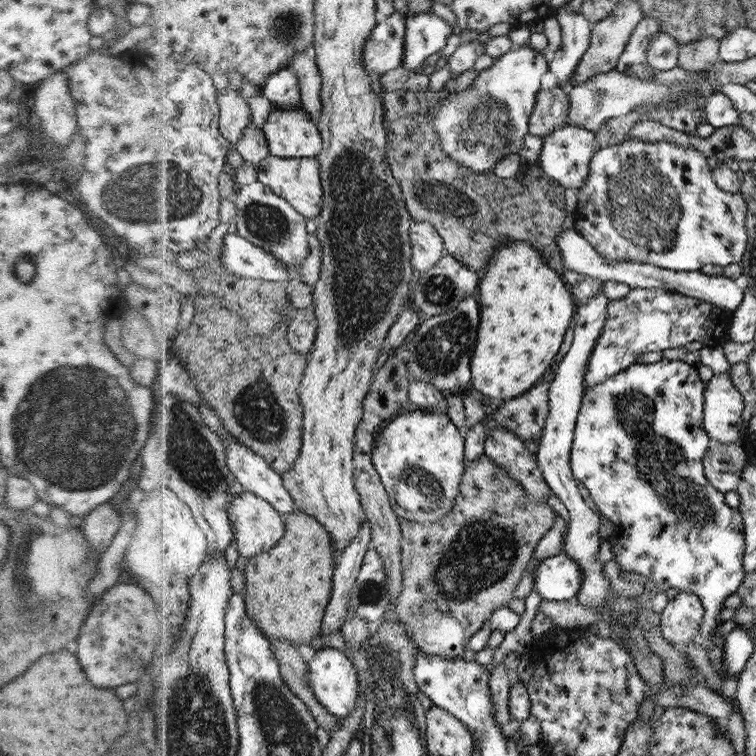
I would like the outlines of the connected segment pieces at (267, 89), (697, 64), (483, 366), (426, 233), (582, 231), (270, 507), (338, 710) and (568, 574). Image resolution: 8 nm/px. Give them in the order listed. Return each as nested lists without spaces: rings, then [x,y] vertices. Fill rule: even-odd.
[[[282,69],[269,78],[264,87],[265,96],[282,110],[302,110],[300,76],[294,70]]]
[[[711,38],[690,41],[680,46],[677,66],[688,72],[706,71],[720,60],[720,48],[717,40]]]
[[[514,240],[498,248],[498,252],[486,264],[484,280],[478,282],[477,294],[482,300],[482,326],[477,333],[476,350],[472,360],[472,390],[502,402],[518,398],[533,388],[550,368],[558,348],[562,346],[564,334],[570,328],[574,312],[574,300],[564,286],[558,270],[548,264],[533,245],[522,240]]]
[[[429,223],[414,224],[410,242],[413,244],[413,265],[417,274],[430,270],[446,253],[442,237]]]
[[[628,138],[621,144],[614,144],[612,147],[600,147],[590,164],[589,178],[586,179],[584,186],[577,193],[578,208],[575,212],[577,224],[574,225],[574,230],[580,236],[586,237],[586,240],[589,240],[589,243],[610,264],[625,262],[653,264],[658,265],[660,268],[670,268],[670,270],[678,272],[700,271],[705,264],[719,264],[722,267],[741,264],[749,242],[749,230],[745,224],[748,220],[748,202],[741,192],[726,192],[720,188],[714,179],[713,171],[707,165],[707,157],[704,153],[697,152],[696,149],[686,149],[681,145],[673,144],[673,142],[674,140],[657,140],[653,143]]]
[[[245,489],[234,499],[230,509],[231,519],[236,528],[236,543],[238,550],[247,560],[262,554],[276,546],[286,534],[286,524],[279,510],[265,498]]]
[[[334,647],[320,648],[309,663],[310,684],[315,696],[332,714],[338,718],[349,718],[353,715],[358,703],[358,692],[361,691],[360,677],[354,661],[346,651]]]
[[[568,555],[546,557],[535,571],[534,591],[545,600],[562,602],[578,595],[584,572]]]

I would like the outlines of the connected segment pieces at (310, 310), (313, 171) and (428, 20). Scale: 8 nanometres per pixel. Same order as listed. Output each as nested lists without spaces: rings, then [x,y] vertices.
[[[312,305],[305,309],[299,309],[288,332],[292,346],[298,352],[310,356],[316,346],[318,330],[319,320],[317,317],[317,307]]]
[[[270,155],[259,165],[259,180],[286,197],[309,220],[317,220],[325,210],[325,185],[317,158],[282,158]]]
[[[418,12],[406,18],[406,58],[404,64],[412,72],[419,72],[422,68],[432,61],[432,54],[439,54],[440,50],[446,46],[448,38],[452,34],[452,28],[444,22],[444,19],[438,18],[437,15],[431,12]]]

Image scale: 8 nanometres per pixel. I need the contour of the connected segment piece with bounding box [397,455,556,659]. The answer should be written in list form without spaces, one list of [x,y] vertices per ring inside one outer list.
[[[485,455],[478,456],[476,460],[470,460],[465,467],[464,478],[461,480],[461,492],[457,496],[456,503],[452,510],[445,517],[437,521],[426,521],[420,523],[406,518],[401,519],[403,528],[403,564],[405,566],[405,590],[401,595],[401,600],[397,606],[398,614],[401,616],[400,622],[405,625],[406,633],[414,645],[422,649],[422,653],[430,655],[440,655],[445,658],[460,658],[462,652],[468,648],[469,640],[476,635],[486,624],[490,615],[494,614],[498,608],[507,606],[513,598],[513,593],[518,588],[518,584],[524,577],[525,569],[533,559],[536,548],[540,545],[541,539],[554,526],[554,510],[548,506],[547,501],[537,501],[535,497],[530,496],[522,487],[520,481],[514,479],[502,465],[498,465],[492,459]]]

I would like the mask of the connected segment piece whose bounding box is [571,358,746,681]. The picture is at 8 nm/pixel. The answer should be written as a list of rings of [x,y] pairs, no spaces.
[[[664,358],[660,362],[654,362],[653,364],[637,362],[632,367],[618,372],[617,375],[610,377],[603,383],[598,383],[594,387],[588,387],[588,391],[585,391],[581,411],[578,412],[577,416],[571,460],[573,475],[588,488],[596,508],[602,512],[606,519],[614,524],[608,540],[614,546],[613,560],[620,565],[620,571],[628,572],[628,574],[639,574],[648,578],[650,582],[657,586],[657,590],[667,591],[670,588],[677,588],[682,592],[694,592],[701,598],[701,604],[705,608],[705,618],[701,625],[699,640],[707,647],[709,660],[714,668],[714,672],[723,681],[726,678],[726,674],[728,674],[728,671],[722,667],[725,660],[725,637],[715,636],[715,633],[718,632],[723,624],[721,612],[725,610],[724,602],[726,598],[738,592],[741,584],[745,582],[745,521],[738,508],[735,509],[728,506],[726,499],[724,499],[725,493],[714,488],[705,472],[704,458],[708,454],[709,444],[712,440],[705,426],[702,426],[702,410],[705,410],[704,397],[704,382],[698,378],[698,370],[694,372],[694,366],[680,360]]]

